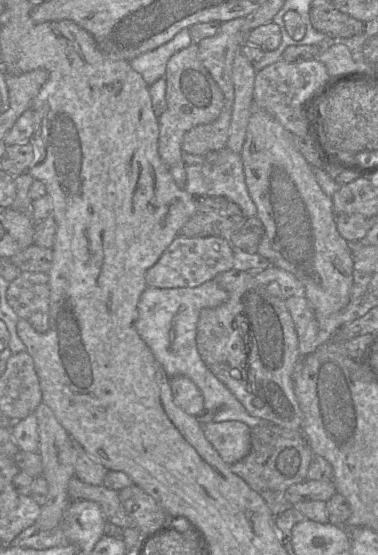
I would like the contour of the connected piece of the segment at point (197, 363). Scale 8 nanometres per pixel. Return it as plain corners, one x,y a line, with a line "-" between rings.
214,280
197,287
155,288
147,286
139,299
136,330
169,379
175,376
186,376
196,384
203,395
205,410
226,406
225,410
215,414
214,422
241,421
250,428
273,424
250,415
235,395
208,369
198,352
196,333
201,310
220,306
227,299
227,291

